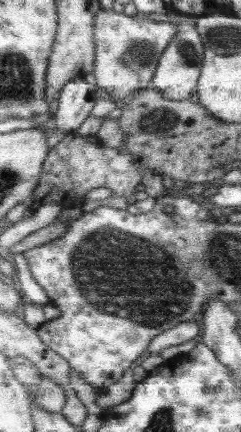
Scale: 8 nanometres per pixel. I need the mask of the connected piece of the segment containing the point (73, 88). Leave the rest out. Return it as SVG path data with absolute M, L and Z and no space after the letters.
M84 78L68 82L59 94L53 126L66 133L79 128L91 113L99 98L98 93L97 85L88 83Z

